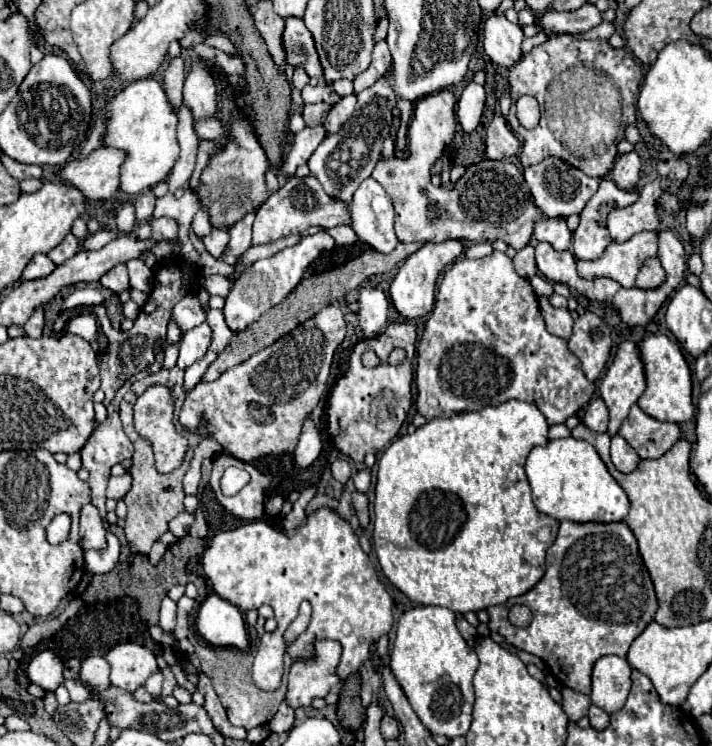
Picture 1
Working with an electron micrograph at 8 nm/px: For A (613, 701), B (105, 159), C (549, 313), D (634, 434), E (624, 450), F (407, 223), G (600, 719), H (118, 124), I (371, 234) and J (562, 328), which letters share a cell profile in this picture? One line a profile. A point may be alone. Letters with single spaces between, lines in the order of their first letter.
A
B
C J
D
E
F
G
H
I

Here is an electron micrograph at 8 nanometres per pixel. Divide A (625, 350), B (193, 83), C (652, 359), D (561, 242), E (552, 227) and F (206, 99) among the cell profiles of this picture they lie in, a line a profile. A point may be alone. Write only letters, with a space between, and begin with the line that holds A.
A
B F
C
D E

